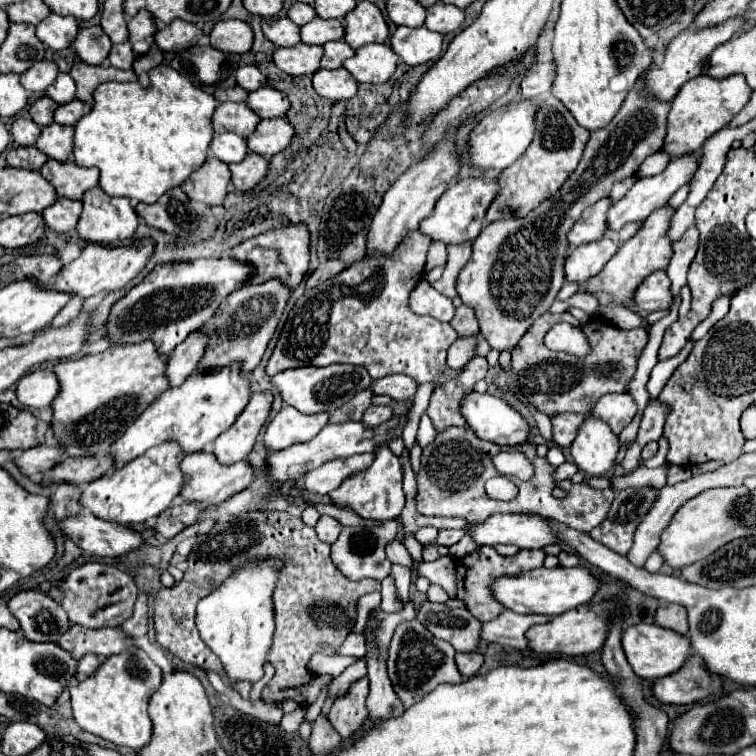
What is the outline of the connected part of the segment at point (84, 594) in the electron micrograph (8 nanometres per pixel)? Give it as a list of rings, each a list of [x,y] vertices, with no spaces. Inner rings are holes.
[[[88,560],[84,564],[78,564],[68,576],[54,582],[54,586],[48,590],[48,596],[54,598],[54,602],[58,602],[66,610],[70,624],[80,624],[92,630],[104,626],[114,628],[120,626],[126,618],[130,618],[136,602],[136,594],[138,588],[130,574],[122,572],[112,564],[98,560]]]

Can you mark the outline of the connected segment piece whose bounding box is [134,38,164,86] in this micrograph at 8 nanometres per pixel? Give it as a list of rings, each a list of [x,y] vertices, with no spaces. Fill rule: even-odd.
[[[150,38],[150,52],[144,54],[144,56],[138,56],[136,62],[134,62],[134,72],[138,74],[138,82],[142,86],[148,86],[148,72],[152,68],[156,68],[158,64],[162,64],[164,56],[162,56],[162,50],[156,46],[154,38]]]

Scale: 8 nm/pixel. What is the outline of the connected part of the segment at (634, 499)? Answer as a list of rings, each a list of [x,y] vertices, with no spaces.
[[[626,488],[616,492],[610,514],[602,526],[596,526],[590,532],[590,536],[604,546],[610,546],[614,552],[626,554],[632,546],[636,526],[654,504],[656,494],[658,492],[652,488]]]

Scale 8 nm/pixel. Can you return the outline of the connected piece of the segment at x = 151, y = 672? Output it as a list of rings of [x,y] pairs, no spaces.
[[[130,648],[106,658],[98,670],[84,682],[70,686],[72,714],[78,726],[116,746],[144,748],[152,738],[152,722],[148,718],[150,696],[162,684],[162,670],[150,660],[142,648]]]

